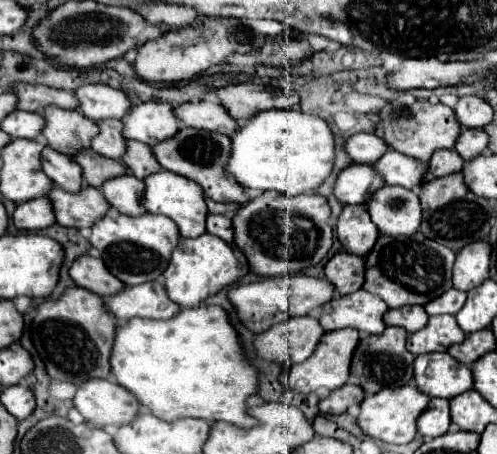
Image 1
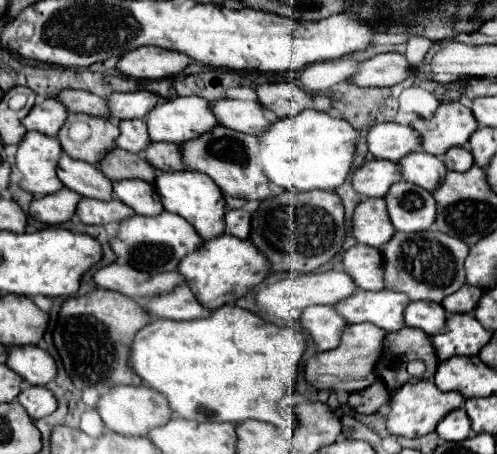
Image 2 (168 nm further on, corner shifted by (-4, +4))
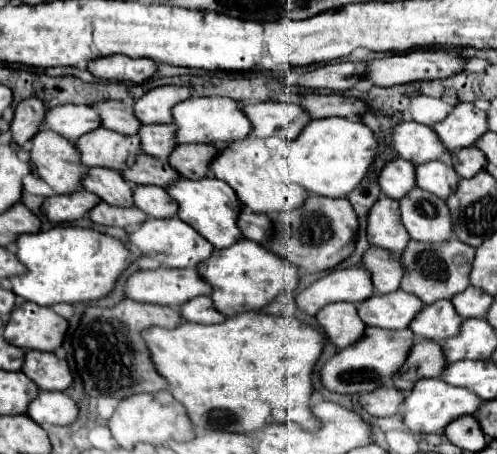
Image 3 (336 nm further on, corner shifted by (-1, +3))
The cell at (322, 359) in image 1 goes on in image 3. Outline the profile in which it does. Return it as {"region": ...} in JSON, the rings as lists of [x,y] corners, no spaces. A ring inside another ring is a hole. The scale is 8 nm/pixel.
{"region":[[[366,327],[362,339],[358,339],[350,347],[336,351],[324,363],[324,367],[320,371],[322,385],[328,391],[346,393],[346,395],[356,395],[356,393],[362,395],[362,393],[374,391],[376,387],[388,383],[396,375],[400,365],[406,361],[406,353],[412,345],[412,339],[414,339],[414,335],[410,329],[388,331],[388,329],[380,329],[380,327]]]}

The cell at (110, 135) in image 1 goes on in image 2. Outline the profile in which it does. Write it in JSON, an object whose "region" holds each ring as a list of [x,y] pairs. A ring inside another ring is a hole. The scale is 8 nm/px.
{"region":[[[121,120],[119,122],[119,138],[117,138],[117,146],[129,152],[145,152],[145,148],[151,144],[147,128],[145,128],[145,120]]]}

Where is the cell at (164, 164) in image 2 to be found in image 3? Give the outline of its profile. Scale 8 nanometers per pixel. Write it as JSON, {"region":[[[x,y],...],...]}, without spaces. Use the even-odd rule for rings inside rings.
{"region":[[[176,145],[168,163],[186,179],[202,179],[208,175],[206,165],[214,157],[214,149],[214,145]]]}

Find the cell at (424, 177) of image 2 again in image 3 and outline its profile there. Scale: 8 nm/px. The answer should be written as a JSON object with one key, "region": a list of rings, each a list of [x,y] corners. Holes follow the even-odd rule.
{"region":[[[428,161],[416,165],[416,185],[434,193],[436,197],[448,197],[454,191],[458,179],[458,173],[454,173],[454,169],[450,165],[444,165],[442,161]]]}

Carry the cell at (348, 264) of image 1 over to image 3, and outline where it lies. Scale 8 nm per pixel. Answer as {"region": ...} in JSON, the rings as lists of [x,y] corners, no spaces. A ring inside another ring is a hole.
{"region":[[[370,247],[362,257],[362,269],[370,273],[376,293],[392,293],[402,279],[402,265],[396,253],[380,247]]]}

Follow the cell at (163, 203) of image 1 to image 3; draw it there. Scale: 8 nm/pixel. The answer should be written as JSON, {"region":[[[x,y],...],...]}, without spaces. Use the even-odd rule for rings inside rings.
{"region":[[[204,177],[204,179],[178,179],[166,187],[168,195],[178,203],[178,217],[192,225],[204,239],[208,239],[216,249],[224,249],[226,245],[232,245],[238,241],[240,231],[236,229],[236,219],[242,209],[242,203],[238,201],[234,189],[230,189],[224,181],[218,181],[216,177]]]}

